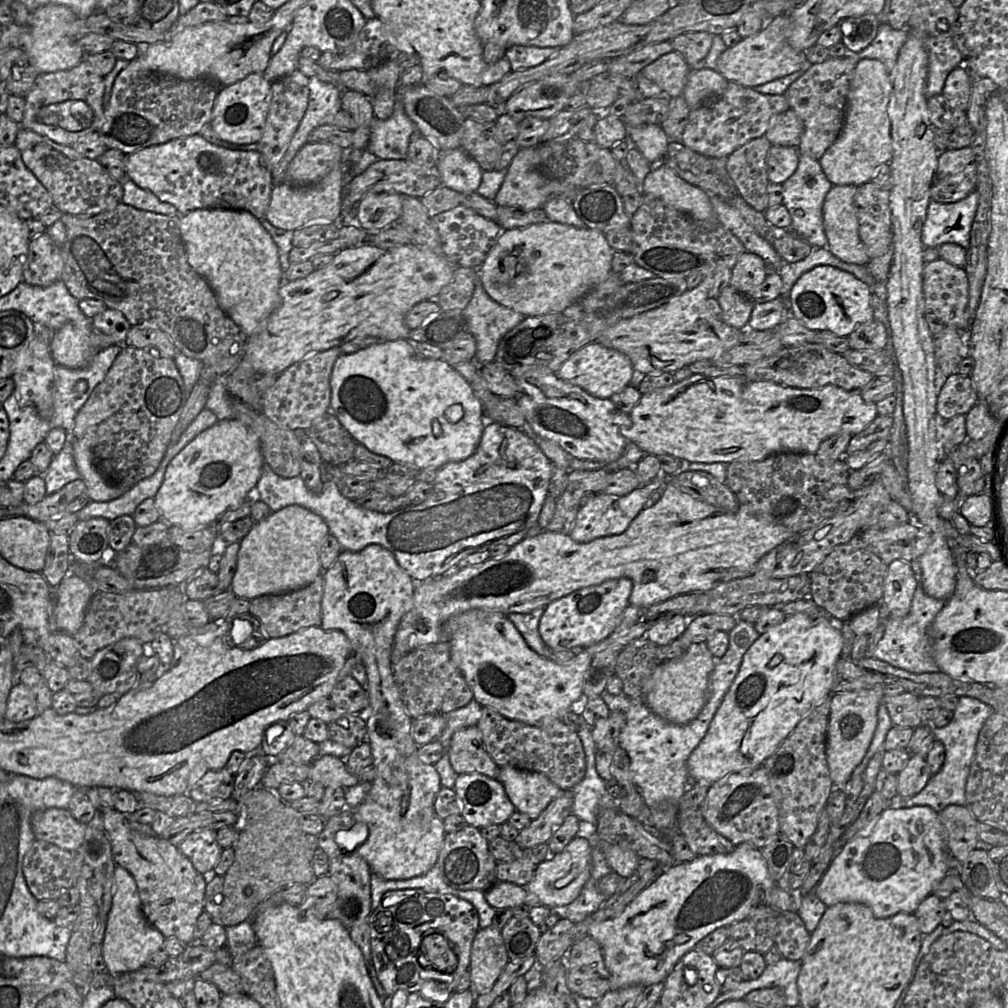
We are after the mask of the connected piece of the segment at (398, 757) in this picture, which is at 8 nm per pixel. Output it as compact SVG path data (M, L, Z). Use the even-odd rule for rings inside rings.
M369 544L360 551L347 551L342 550L337 557L336 561L327 569L322 572L323 574L323 595L321 601L321 627L324 630L340 630L349 639L359 663L361 663L365 670L368 679L367 692L369 696L369 706L366 709L364 716L367 722L367 741L370 744L372 757L373 757L373 767L376 771L376 777L371 784L371 789L366 795L364 801L353 811L354 818L356 822L365 823L368 827L368 838L358 849L356 853L363 858L369 865L371 873L376 873L380 877L386 880L406 880L421 876L428 872L436 863L439 857L440 850L443 846L444 838L446 835L443 820L439 818L434 809L434 801L442 788L440 776L434 765L428 765L421 762L418 758L417 750L418 747L414 742L411 734L411 728L413 720L408 715L405 707L402 703L398 687L395 683L393 673L392 673L392 663L391 663L391 651L393 646L393 640L399 623L401 622L404 614L411 608L412 599L414 594L414 589L416 582L409 576L409 574L400 567L397 560L395 559L393 553L379 544Z

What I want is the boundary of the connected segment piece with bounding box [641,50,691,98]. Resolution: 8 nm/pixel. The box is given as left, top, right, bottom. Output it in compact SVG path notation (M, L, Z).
M671 51L644 67L645 77L659 85L669 98L682 96L691 66L676 51Z

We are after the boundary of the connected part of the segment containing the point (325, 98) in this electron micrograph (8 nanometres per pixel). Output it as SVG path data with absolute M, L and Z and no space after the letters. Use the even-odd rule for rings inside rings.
M315 77L309 78L308 107L289 147L279 164L273 170L274 185L287 180L287 169L297 152L308 143L310 133L322 125L333 125L333 119L341 110L342 91Z

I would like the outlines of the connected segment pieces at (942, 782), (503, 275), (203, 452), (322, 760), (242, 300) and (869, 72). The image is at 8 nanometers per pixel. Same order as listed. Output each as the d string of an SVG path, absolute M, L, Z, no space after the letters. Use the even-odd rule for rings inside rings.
M962 696L958 698L952 720L944 727L932 726L935 740L944 745L945 759L941 769L932 775L925 787L911 797L899 797L891 800L893 808L910 808L913 806L927 806L939 813L948 805L965 806L965 786L969 775L970 766L975 754L978 735L985 721L992 714L991 708L983 702Z
M548 220L524 228L503 230L477 273L483 288L495 302L526 317L539 316L563 312L603 282L611 272L614 252L605 235L599 231Z
M227 419L217 421L213 426L204 430L197 435L192 441L190 441L167 465L164 473L163 481L154 496L154 503L160 513L159 521L169 526L178 526L183 530L193 531L196 529L203 529L208 526L213 520L226 511L238 509L246 500L254 498L254 487L257 484L264 464L264 458L262 455L259 439L257 435L242 422L236 419Z
M332 755L317 757L310 764L308 780L323 787L343 787L345 789L357 785L360 781L346 766L345 759Z
M220 208L180 216L180 230L189 264L208 282L219 307L246 336L254 334L277 308L284 279L271 235L250 212Z
M875 59L857 62L847 96L847 107L841 132L819 160L827 179L837 186L860 186L870 182L883 164L893 156L891 122L888 106L892 93L891 74Z

